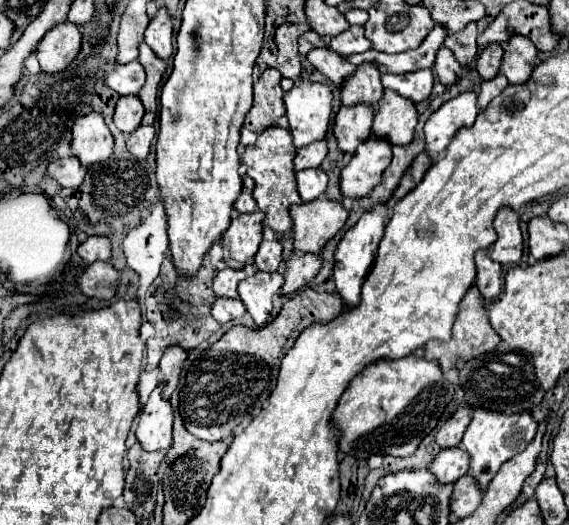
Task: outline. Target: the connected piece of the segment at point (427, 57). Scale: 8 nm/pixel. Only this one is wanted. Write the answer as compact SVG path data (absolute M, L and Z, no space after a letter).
M434 27L428 37L424 39L424 43L420 43L420 47L416 51L404 51L400 55L384 55L380 51L366 51L366 53L358 53L358 55L350 55L346 57L352 65L362 65L362 63L374 63L382 73L408 73L408 71L418 71L418 69L426 69L434 65L434 57L436 51L442 47L444 43L444 31L440 31L440 27Z

